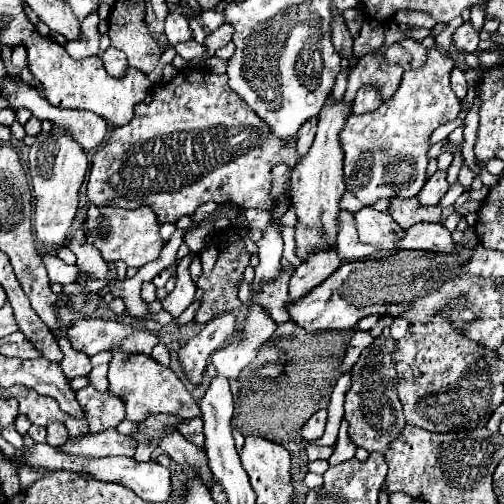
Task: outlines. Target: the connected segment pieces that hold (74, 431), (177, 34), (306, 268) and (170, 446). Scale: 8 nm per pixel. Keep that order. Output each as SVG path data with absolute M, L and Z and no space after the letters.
M69 416L67 422L65 422L65 428L67 428L67 432L69 432L69 440L73 440L73 438L83 436L83 434L89 432L85 418L73 418L73 416Z
M169 12L167 20L165 20L165 34L167 34L171 46L191 40L191 30L189 30L187 18L181 12Z
M319 252L319 256L311 256L311 260L303 262L289 282L289 300L297 300L329 278L339 266L343 258L337 252Z
M171 430L167 434L163 434L159 448L177 464L191 464L197 468L197 472L201 474L201 478L209 484L211 482L211 472L207 466L207 456L201 448L197 448L195 444L187 442L179 430Z

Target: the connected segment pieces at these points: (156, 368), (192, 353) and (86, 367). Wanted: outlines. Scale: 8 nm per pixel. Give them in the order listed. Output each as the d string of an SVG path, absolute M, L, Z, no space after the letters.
M111 350L111 354L113 360L109 366L109 390L125 400L127 420L141 422L145 420L145 416L153 414L167 414L179 418L201 416L201 410L195 404L193 396L171 368L155 362L147 354L123 354L121 350Z
M227 312L211 320L199 334L197 338L191 338L181 350L179 350L179 362L193 386L201 384L203 372L209 364L209 356L213 350L221 348L229 336L235 332L235 314Z
M61 336L59 340L59 348L63 350L63 354L65 354L65 358L63 358L63 362L61 362L61 370L65 372L65 376L71 380L71 378L77 378L77 376L87 376L89 372L91 372L91 360L85 356L85 354L81 354L81 352L77 352L73 346L71 346L71 342L67 340L67 336Z

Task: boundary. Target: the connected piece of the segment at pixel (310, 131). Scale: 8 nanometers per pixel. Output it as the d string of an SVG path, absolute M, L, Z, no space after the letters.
M317 118L307 120L307 124L303 124L303 128L299 128L299 136L297 136L297 154L299 158L303 158L307 154L307 150L313 144L315 138L315 130L317 130Z

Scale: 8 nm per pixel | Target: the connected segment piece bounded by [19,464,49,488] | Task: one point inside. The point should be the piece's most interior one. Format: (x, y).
(27, 475)

